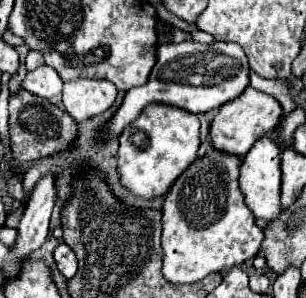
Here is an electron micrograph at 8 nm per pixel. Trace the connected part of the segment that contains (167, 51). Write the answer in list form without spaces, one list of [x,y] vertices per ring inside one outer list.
[[[214,41],[210,45],[206,43],[168,43],[158,47],[158,61],[150,73],[150,79],[146,85],[134,87],[126,91],[122,107],[116,111],[116,115],[106,125],[106,133],[110,137],[118,137],[122,129],[142,113],[142,109],[150,103],[166,103],[180,109],[186,109],[190,113],[206,113],[210,109],[222,107],[224,103],[232,101],[250,83],[250,67],[248,59],[238,43],[224,43]]]

